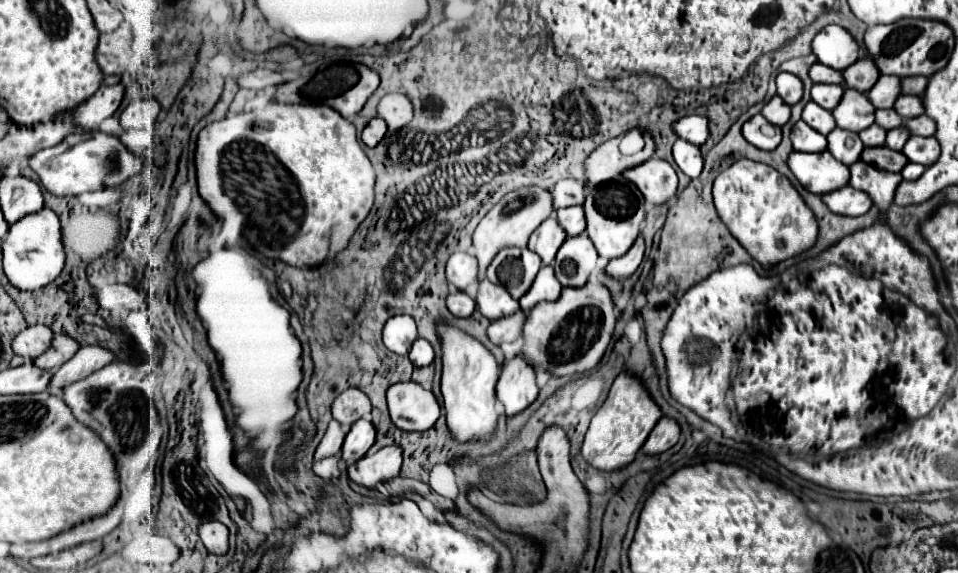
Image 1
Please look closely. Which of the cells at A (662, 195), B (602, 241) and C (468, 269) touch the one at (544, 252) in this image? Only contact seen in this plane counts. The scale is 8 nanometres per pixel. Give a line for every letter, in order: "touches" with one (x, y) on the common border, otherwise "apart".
A: apart
B: apart
C: apart

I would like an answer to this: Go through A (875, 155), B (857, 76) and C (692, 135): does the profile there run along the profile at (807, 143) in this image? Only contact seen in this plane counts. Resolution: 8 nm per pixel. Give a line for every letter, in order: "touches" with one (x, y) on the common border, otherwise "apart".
A: apart
B: apart
C: apart

